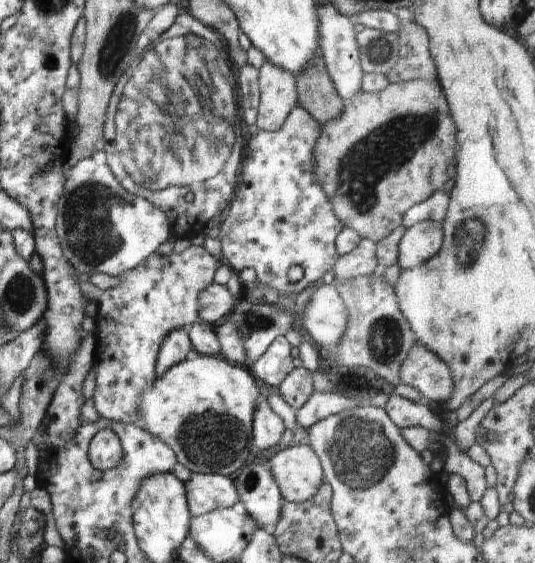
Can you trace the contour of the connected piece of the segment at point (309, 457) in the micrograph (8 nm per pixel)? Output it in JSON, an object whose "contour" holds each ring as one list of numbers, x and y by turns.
{"contour":[[305,441,300,445,288,446,266,460,282,498,286,502,304,503,316,495,324,482,321,459]]}

